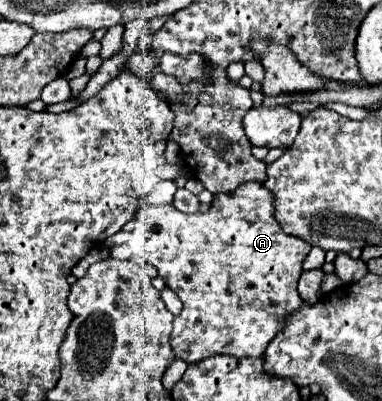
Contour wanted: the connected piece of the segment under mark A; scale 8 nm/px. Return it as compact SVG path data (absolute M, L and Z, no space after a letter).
M247 182L231 194L215 194L207 212L185 214L173 204L141 206L137 212L137 230L143 236L145 260L151 262L167 286L183 302L183 310L173 320L171 348L185 362L199 362L209 356L263 356L267 344L283 328L283 318L301 306L297 282L301 264L311 244L283 234L275 222L273 194L259 182Z

